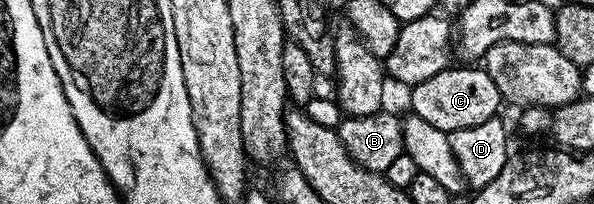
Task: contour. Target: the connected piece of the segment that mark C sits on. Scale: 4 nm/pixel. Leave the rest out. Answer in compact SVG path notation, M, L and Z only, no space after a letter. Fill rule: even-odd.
M456 68L444 69L438 75L411 86L410 89L412 93L411 112L417 117L426 119L426 123L438 127L446 134L466 127L474 127L478 123L486 123L491 117L501 112L499 109L502 94L498 87L494 87L494 79L490 79L490 75L484 68Z

